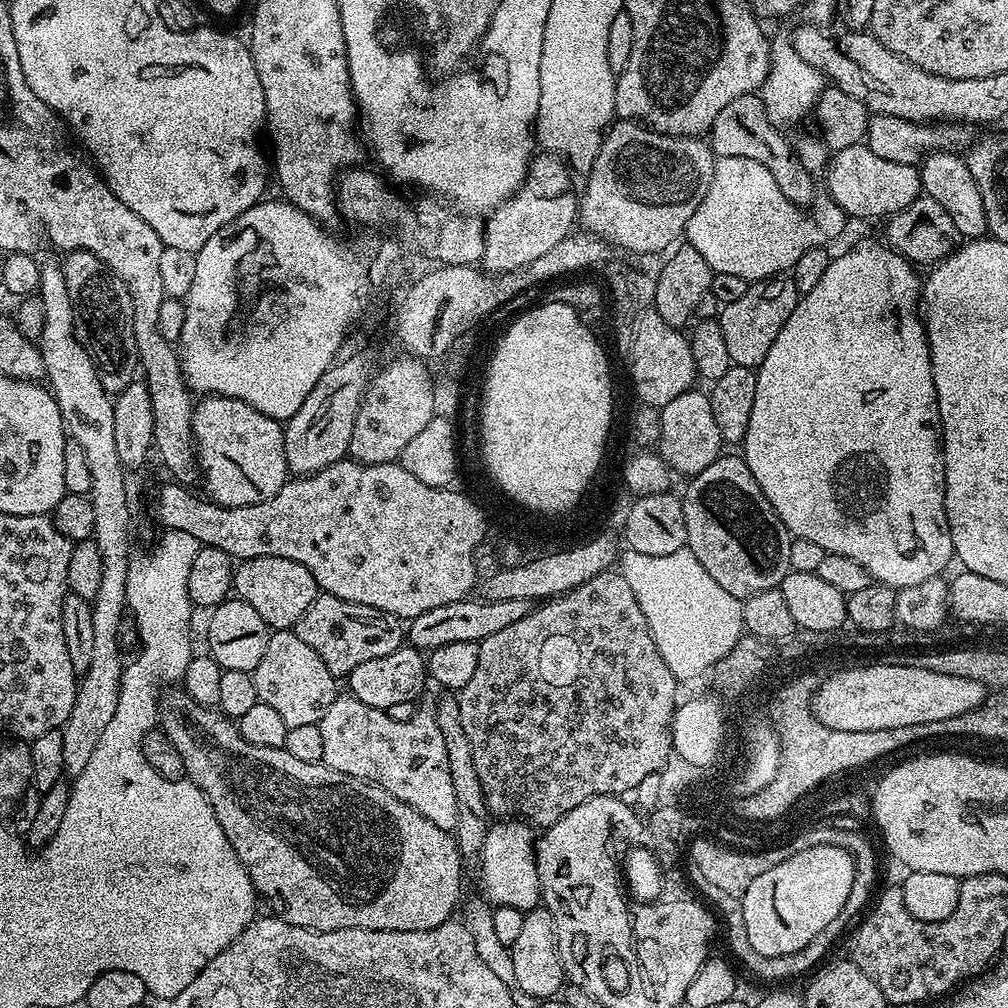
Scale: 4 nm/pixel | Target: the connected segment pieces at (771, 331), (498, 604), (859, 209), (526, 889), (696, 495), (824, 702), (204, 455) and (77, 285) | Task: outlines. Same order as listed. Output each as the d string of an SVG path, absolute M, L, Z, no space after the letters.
M781 274L751 281L742 298L721 307L718 319L732 363L753 370L759 368L770 346L774 346L778 330L782 330L782 326L786 326L786 318L794 314L794 306L800 301L801 295L794 286L791 275Z
M465 598L454 603L447 603L446 606L434 607L425 614L413 617L406 628L406 638L409 645L423 652L438 649L451 642L474 641L480 643L491 634L496 634L518 622L526 614L532 612L533 601L528 599L502 599L489 600L482 598Z
M864 142L835 152L827 161L827 172L831 203L837 204L845 217L861 216L864 220L872 220L875 216L891 218L895 212L906 210L906 206L922 194L920 170L916 164L886 162L886 158L878 158L878 154L874 154Z
M508 818L503 822L496 822L489 827L485 834L485 842L480 854L480 873L478 881L483 899L492 906L514 906L518 910L527 912L529 908L537 907L541 903L540 879L536 869L536 844L533 829L529 825L515 819Z
M721 454L717 460L710 462L710 466L706 466L706 470L691 477L687 484L688 489L682 492L688 539L686 546L692 551L694 558L702 562L702 567L709 572L710 578L714 578L714 582L718 582L722 590L734 594L741 602L762 590L779 588L786 574L792 571L790 546L794 537L770 506L766 494L762 494L762 486L754 482L754 474L750 474L750 466L746 466L743 455Z
M905 662L899 664L868 664L865 668L848 668L845 672L836 672L828 681L821 683L817 690L816 696L812 700L812 710L814 716L822 726L832 730L879 730L883 728L892 728L892 724L920 724L920 720L940 720L940 716L956 716L956 713L964 716L967 712L973 712L983 705L986 699L986 688L977 681L970 678L954 677L952 674L936 674L930 669L916 668L914 665L908 665Z
M205 395L195 401L192 433L201 465L208 464L207 499L224 508L254 506L274 498L290 479L281 421L229 396Z
M69 252L63 259L66 290L70 290L70 302L74 306L74 326L78 342L82 342L82 346L100 369L104 391L119 394L127 384L137 379L140 362L136 339L132 333L130 294L122 281L94 254Z

